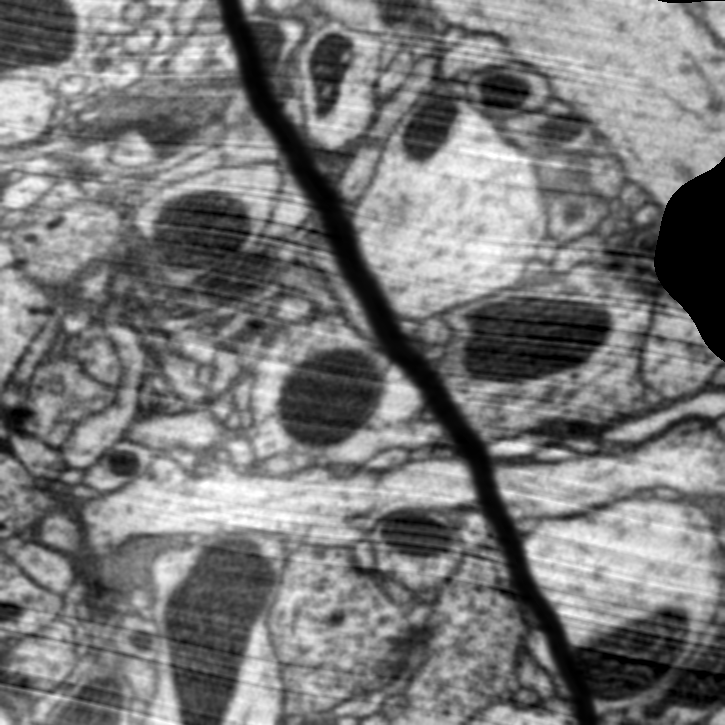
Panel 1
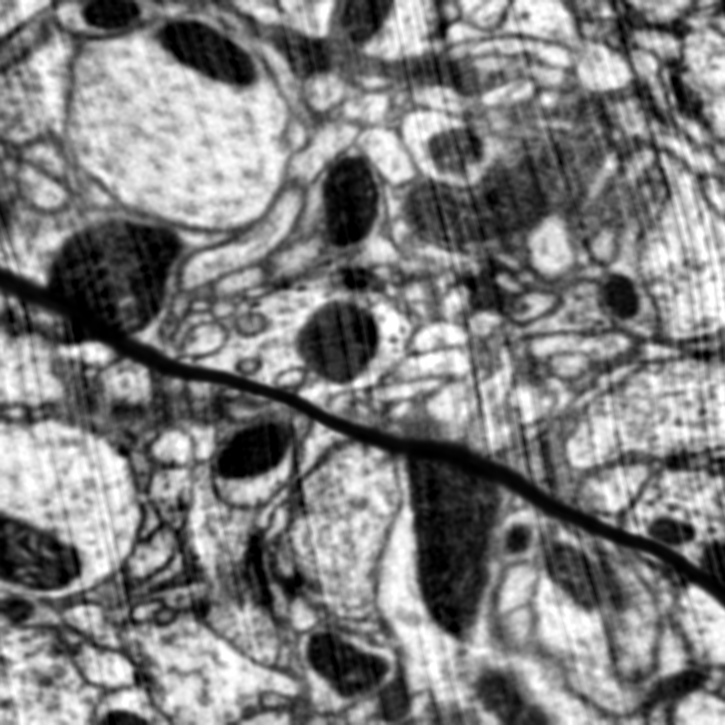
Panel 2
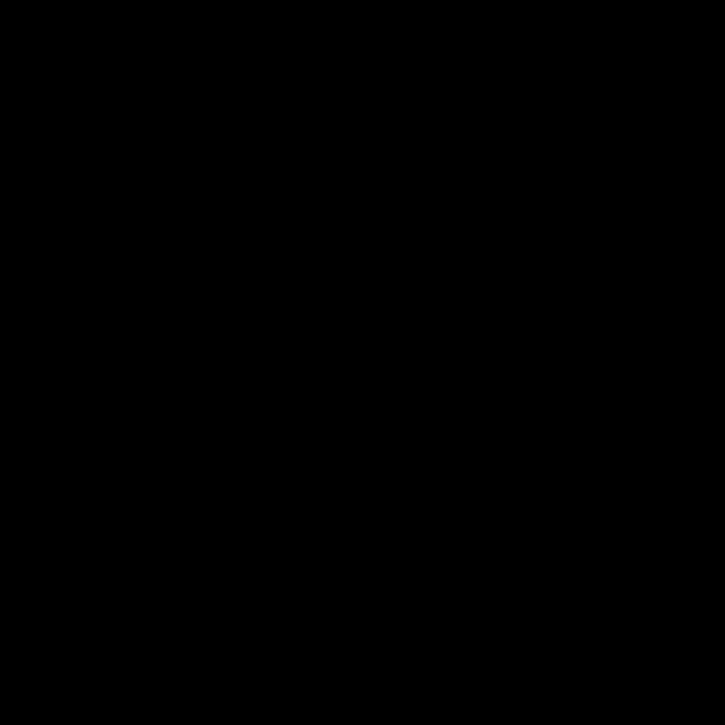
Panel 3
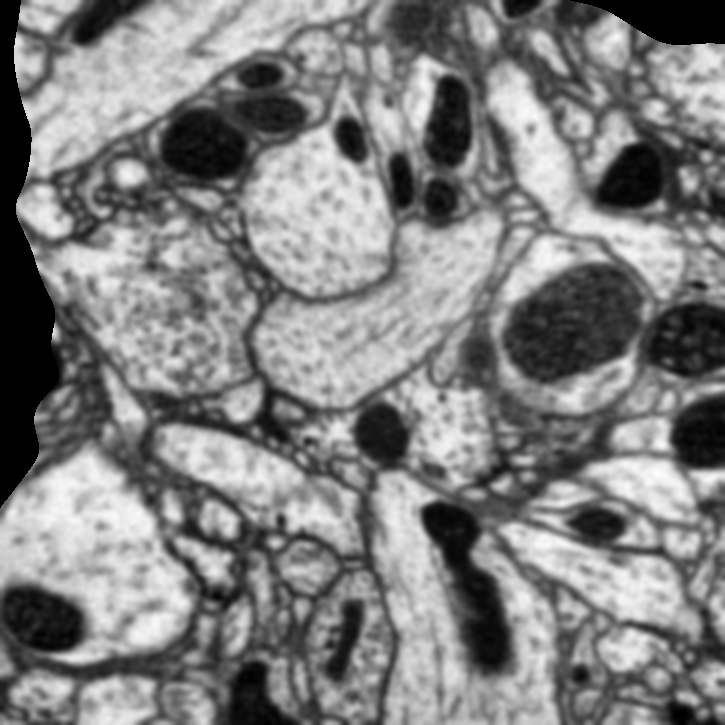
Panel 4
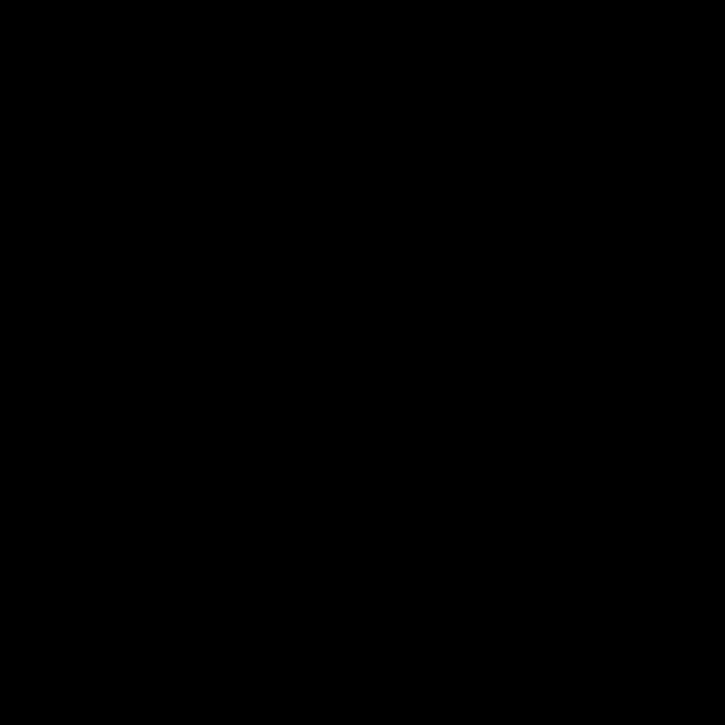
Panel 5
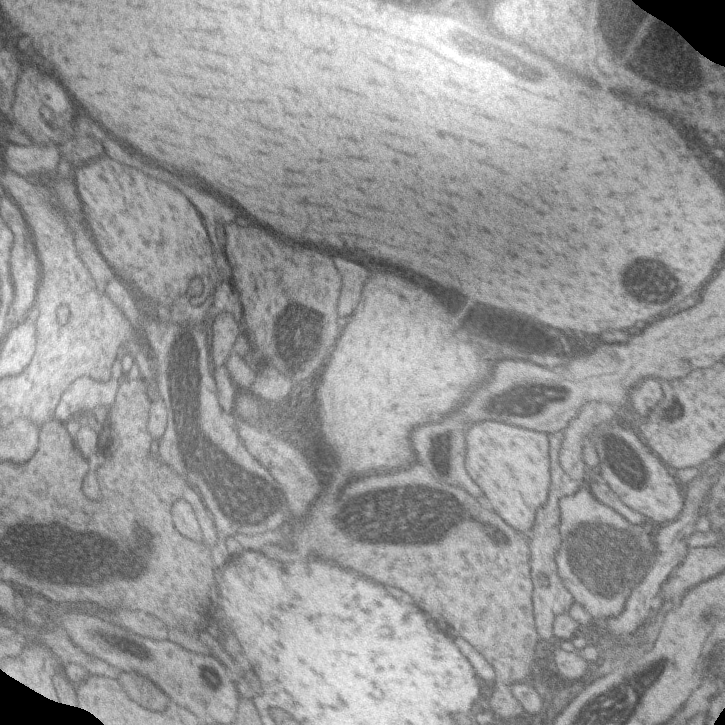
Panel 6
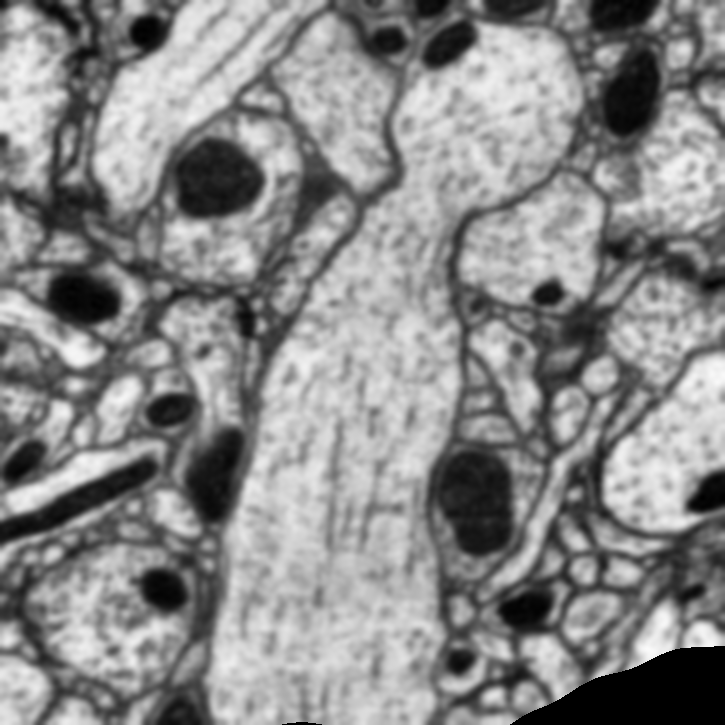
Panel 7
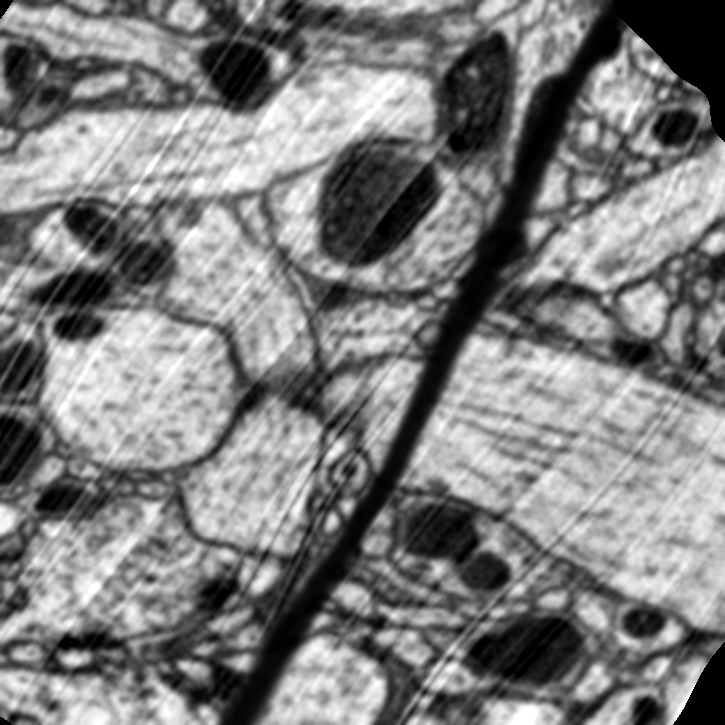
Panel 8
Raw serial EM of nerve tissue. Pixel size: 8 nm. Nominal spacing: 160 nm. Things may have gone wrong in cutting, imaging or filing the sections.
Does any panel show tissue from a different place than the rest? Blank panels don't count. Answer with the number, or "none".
6

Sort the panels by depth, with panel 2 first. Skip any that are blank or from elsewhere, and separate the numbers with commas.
2, 1, 4, 8, 7

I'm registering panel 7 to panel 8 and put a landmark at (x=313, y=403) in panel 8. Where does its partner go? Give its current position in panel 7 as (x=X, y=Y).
(x=409, y=243)

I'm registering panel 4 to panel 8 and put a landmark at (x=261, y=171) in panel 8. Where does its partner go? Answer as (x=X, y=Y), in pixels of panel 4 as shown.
(x=565, y=229)

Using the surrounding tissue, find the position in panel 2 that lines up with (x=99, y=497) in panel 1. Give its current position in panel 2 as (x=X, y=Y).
(x=550, y=421)

